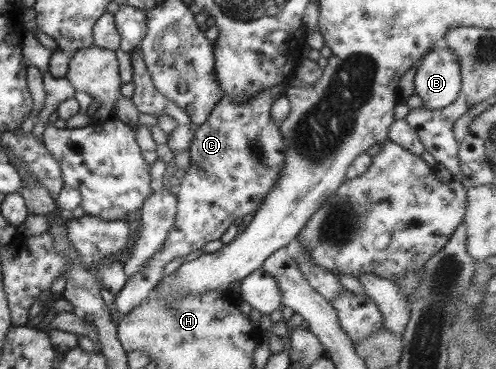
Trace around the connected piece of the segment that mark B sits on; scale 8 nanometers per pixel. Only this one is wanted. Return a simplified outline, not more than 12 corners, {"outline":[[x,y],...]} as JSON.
{"outline":[[444,43],[420,59],[414,80],[423,110],[452,104],[460,66]]}

